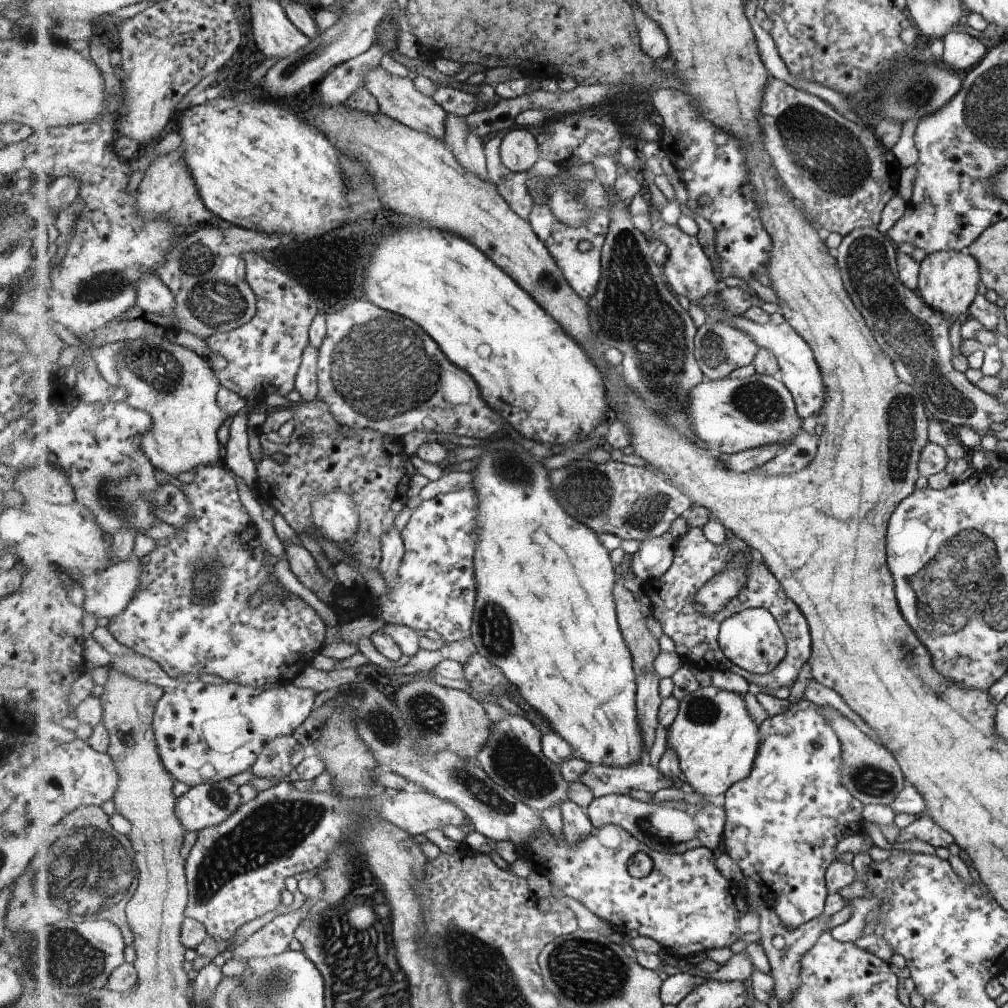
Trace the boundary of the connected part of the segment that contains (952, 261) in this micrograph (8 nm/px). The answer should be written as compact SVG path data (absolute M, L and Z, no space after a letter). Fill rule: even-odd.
M945 249L926 254L920 262L916 292L923 302L935 312L944 316L957 316L965 312L976 298L977 282L980 280L980 267L973 255L961 251Z

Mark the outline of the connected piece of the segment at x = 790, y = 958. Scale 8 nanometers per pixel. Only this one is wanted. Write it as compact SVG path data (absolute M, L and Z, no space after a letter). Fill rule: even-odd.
M827 894L823 914L816 916L815 919L802 924L800 927L788 927L776 909L767 901L757 907L756 912L760 916L760 943L763 946L763 950L765 950L771 966L771 974L774 976L776 982L775 996L780 1004L783 1004L783 1001L790 1001L793 995L800 990L802 983L802 963L804 962L805 955L816 946L821 936L829 931L828 925L830 924L830 919L838 912L841 912L847 906L848 902L849 900L843 898L841 894Z

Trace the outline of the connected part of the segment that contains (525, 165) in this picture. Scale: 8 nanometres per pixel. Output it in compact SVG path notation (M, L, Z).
M511 127L500 146L502 164L515 173L525 172L535 166L542 156L534 131Z

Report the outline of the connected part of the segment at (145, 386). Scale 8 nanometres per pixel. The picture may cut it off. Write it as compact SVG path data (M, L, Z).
M149 331L145 332L145 334L138 339L129 339L126 341L126 346L123 347L119 354L119 360L117 366L119 367L119 383L121 388L124 388L126 391L126 399L123 400L129 403L135 408L148 412L153 419L152 427L144 432L141 437L140 449L145 454L146 458L152 463L155 468L161 469L162 471L171 474L173 477L176 477L177 474L181 474L181 472L194 472L194 468L199 465L208 465L208 464L220 464L223 462L224 455L224 447L219 444L219 436L217 436L217 432L219 432L219 428L223 426L223 422L227 420L228 417L233 415L228 415L226 411L224 411L218 403L218 392L220 391L222 382L220 378L217 376L217 373L211 366L207 360L203 360L199 354L195 354L191 350L187 350L187 348L180 346L179 344L170 342L165 333L157 332L157 331Z

